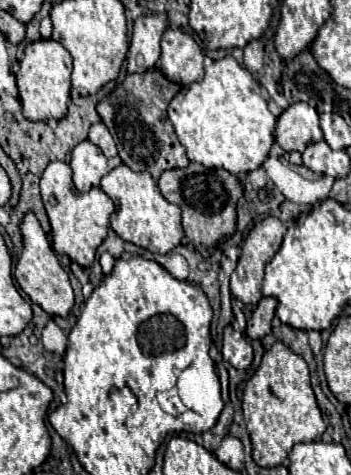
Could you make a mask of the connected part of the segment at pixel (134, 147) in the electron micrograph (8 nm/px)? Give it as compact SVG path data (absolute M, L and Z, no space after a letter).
M148 70L144 74L128 74L126 80L96 106L102 122L114 136L122 162L132 170L150 172L154 180L158 180L164 170L184 168L190 164L190 160L186 158L186 150L178 142L166 114L168 104L178 94L178 90L180 86L166 80L160 70Z

